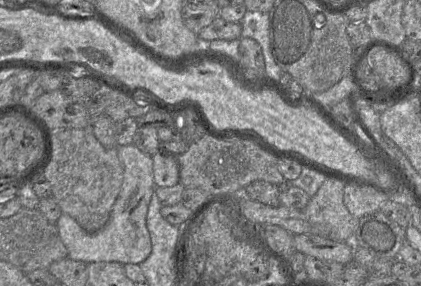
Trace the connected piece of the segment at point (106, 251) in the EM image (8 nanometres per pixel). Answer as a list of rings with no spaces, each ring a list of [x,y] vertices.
[[[134,144],[118,146],[117,150],[123,165],[124,177],[120,193],[105,226],[97,232],[90,233],[64,212],[56,222],[60,238],[68,251],[68,257],[73,260],[86,264],[100,261],[119,262],[123,265],[140,264],[151,253],[152,246],[146,216],[152,194],[156,190],[152,155],[144,153]]]

